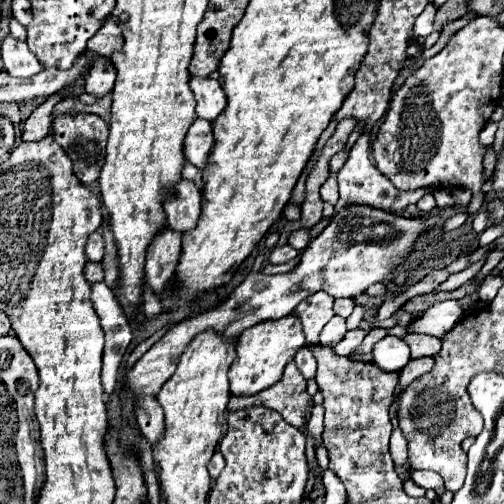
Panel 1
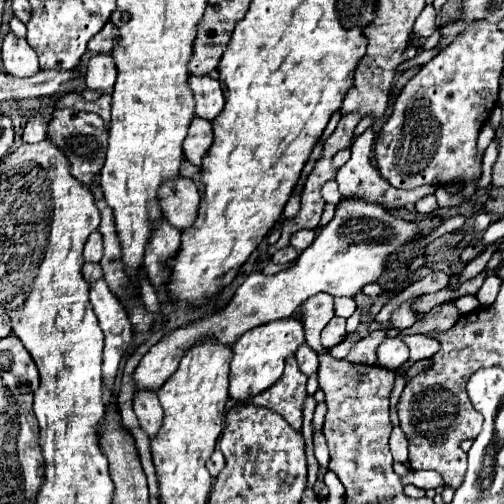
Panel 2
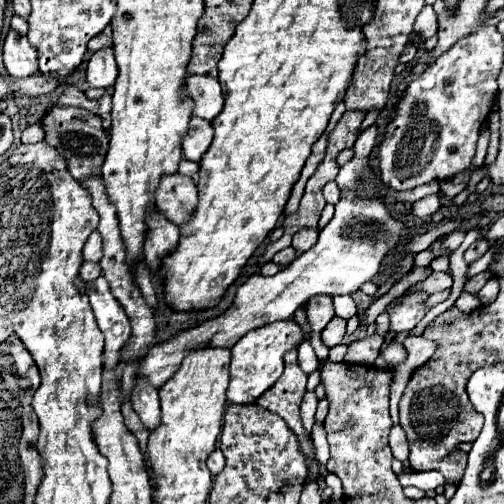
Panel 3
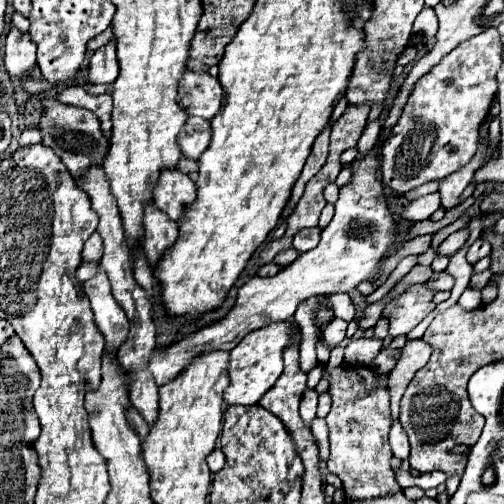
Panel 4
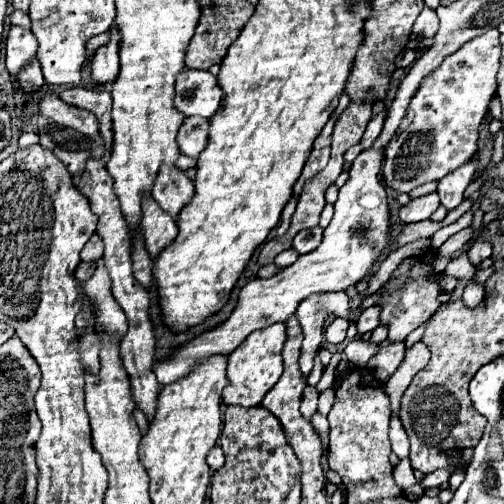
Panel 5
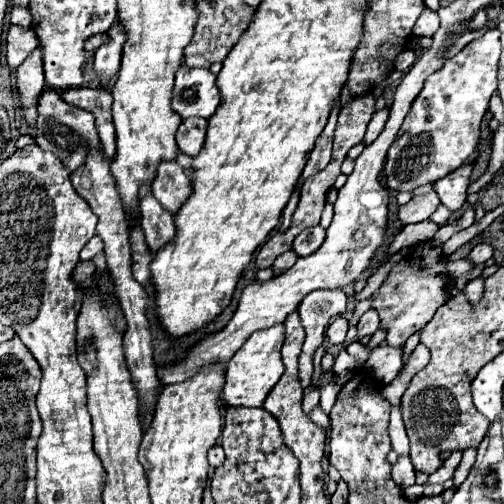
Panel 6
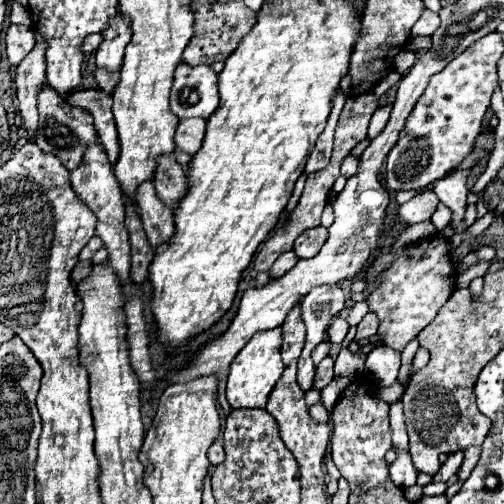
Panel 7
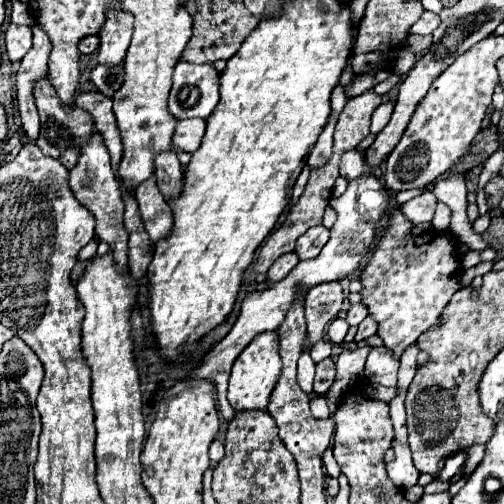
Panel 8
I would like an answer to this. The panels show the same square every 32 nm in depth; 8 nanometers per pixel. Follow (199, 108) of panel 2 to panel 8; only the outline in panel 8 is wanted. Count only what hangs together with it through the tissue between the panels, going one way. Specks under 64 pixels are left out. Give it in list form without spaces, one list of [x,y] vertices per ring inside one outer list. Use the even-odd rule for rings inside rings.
[[[180,60],[170,90],[170,112],[182,118],[208,118],[218,106],[218,72],[212,64],[188,64]]]

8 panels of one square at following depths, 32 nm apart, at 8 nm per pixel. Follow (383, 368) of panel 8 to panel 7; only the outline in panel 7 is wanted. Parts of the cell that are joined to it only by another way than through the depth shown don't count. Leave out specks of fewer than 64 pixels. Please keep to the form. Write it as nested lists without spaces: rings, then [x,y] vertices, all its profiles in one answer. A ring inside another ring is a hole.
[[[386,344],[376,346],[365,361],[364,373],[372,380],[376,380],[382,386],[390,386],[396,382],[400,370],[400,352],[394,352],[394,348],[388,348]]]

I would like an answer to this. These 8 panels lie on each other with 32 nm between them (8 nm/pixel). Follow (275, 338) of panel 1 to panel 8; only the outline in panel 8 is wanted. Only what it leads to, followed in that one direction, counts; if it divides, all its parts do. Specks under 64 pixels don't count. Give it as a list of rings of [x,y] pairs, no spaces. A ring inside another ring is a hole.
[[[278,330],[258,334],[232,364],[232,374],[228,382],[228,402],[234,410],[266,410],[270,392],[282,372],[282,360],[278,354]]]

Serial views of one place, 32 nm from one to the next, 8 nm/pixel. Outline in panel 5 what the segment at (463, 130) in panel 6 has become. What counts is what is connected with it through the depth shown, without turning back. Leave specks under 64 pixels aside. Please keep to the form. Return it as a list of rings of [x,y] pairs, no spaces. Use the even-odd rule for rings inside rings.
[[[488,28],[446,56],[444,64],[420,82],[394,138],[384,148],[382,176],[386,186],[396,192],[410,192],[420,184],[444,178],[476,154],[478,128],[496,94],[498,68],[500,32]]]

